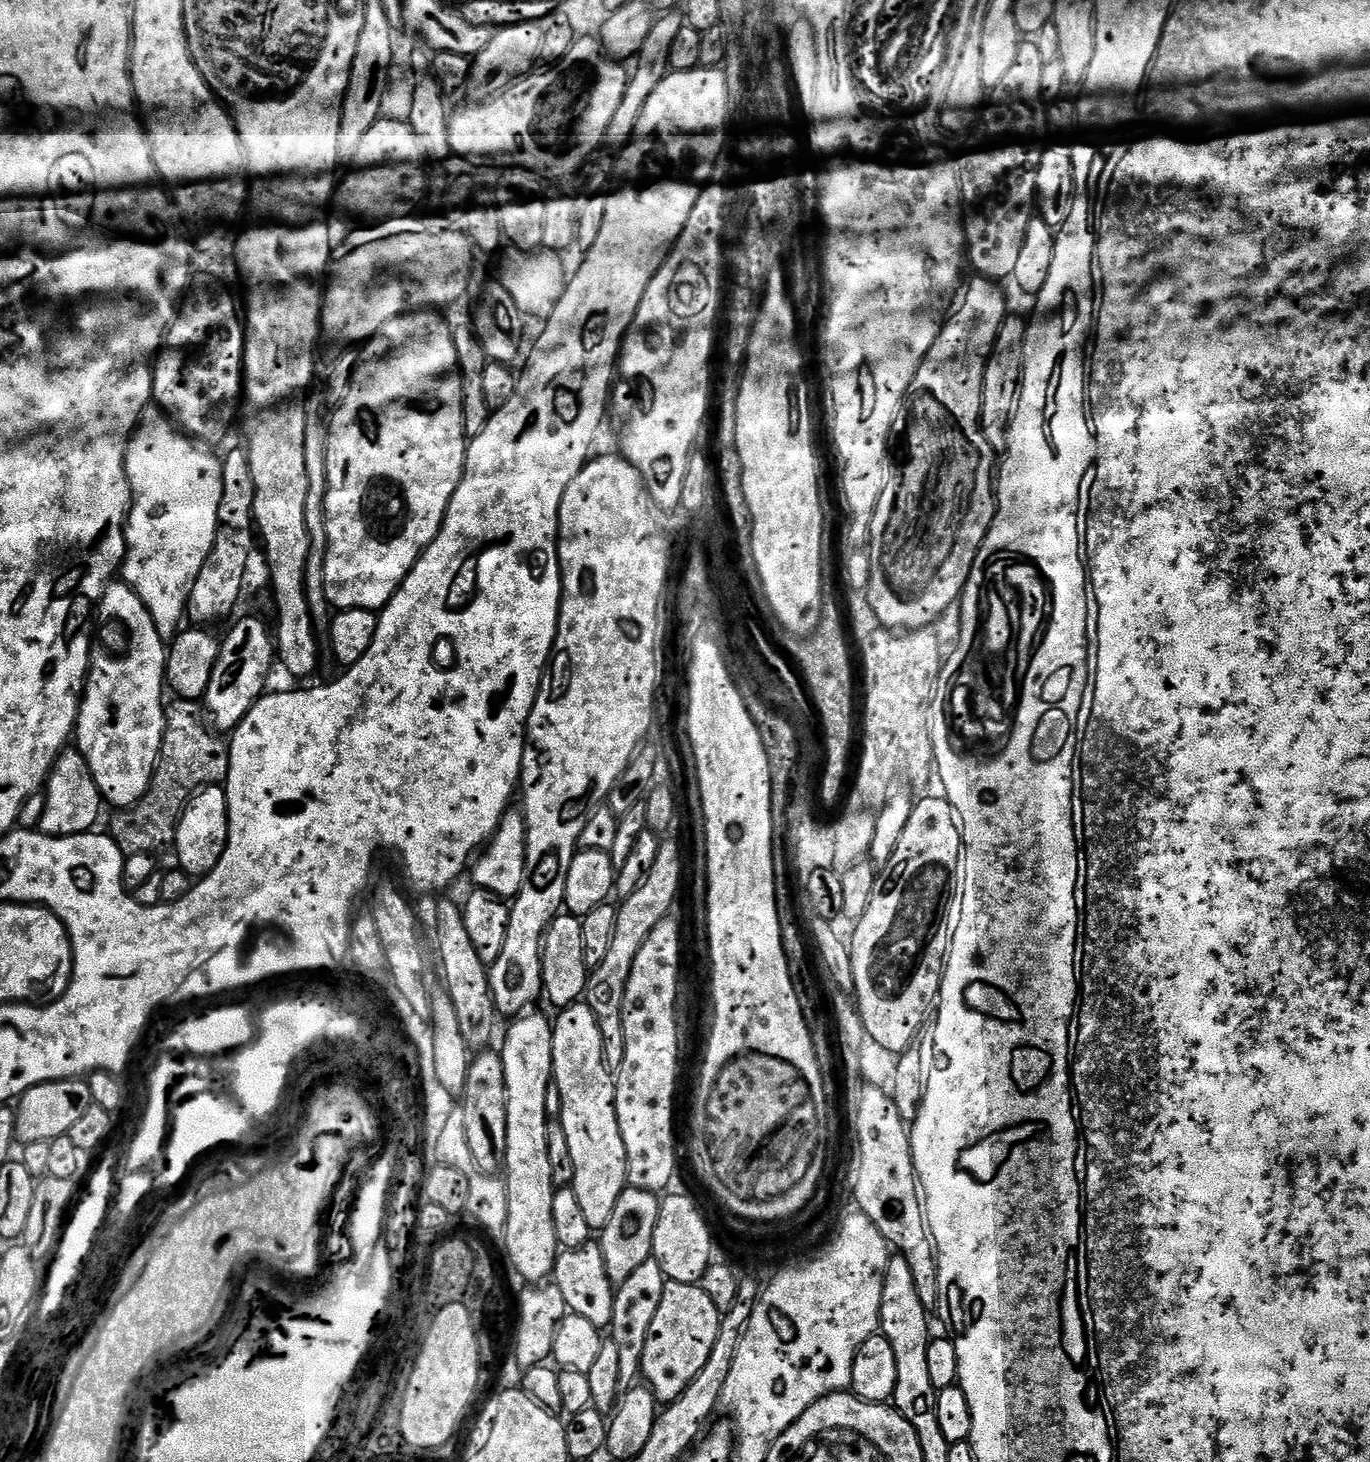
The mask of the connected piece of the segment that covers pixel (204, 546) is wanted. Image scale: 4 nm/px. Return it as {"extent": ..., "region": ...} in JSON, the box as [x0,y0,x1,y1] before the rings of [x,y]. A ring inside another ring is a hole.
{"extent":[122,410,224,642],"region":[[[159,410],[149,411],[145,415],[128,444],[128,457],[124,465],[132,487],[132,509],[128,511],[128,523],[124,530],[128,551],[124,554],[122,580],[136,591],[138,598],[142,598],[146,610],[150,610],[154,618],[154,626],[158,626],[158,634],[166,642],[175,640],[182,628],[180,623],[185,623],[188,599],[203,563],[210,557],[219,526],[224,465],[220,456],[210,456],[206,452],[209,451],[195,446]]]}

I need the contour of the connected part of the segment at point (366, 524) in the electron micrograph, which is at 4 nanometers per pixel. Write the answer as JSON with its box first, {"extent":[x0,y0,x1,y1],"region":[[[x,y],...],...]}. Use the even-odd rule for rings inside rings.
{"extent":[324,316,468,609],"region":[[[436,316],[401,317],[367,341],[365,360],[363,356],[356,365],[350,394],[328,420],[328,553],[324,585],[333,609],[384,609],[420,555],[434,542],[444,525],[454,490],[464,479],[464,459],[468,457],[462,406],[464,383],[457,371],[453,329]]]}

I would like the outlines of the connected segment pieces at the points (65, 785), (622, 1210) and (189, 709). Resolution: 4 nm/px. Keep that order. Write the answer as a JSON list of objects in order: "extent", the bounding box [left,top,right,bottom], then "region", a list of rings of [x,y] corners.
[{"extent":[39,747,102,836],"region":[[[75,747],[65,748],[56,759],[56,764],[48,776],[44,801],[46,814],[42,818],[39,831],[47,836],[80,836],[83,832],[91,832],[97,827],[102,797],[90,774],[86,758]]]},{"extent":[598,1187,661,1286],"region":[[[625,1187],[618,1198],[618,1206],[614,1206],[614,1214],[610,1214],[610,1222],[599,1233],[598,1243],[602,1256],[606,1258],[606,1274],[610,1274],[610,1282],[614,1286],[626,1282],[642,1262],[652,1259],[654,1246],[654,1226],[658,1226],[661,1197],[654,1192]]]},{"extent":[110,698,228,857],"region":[[[176,698],[173,701],[166,712],[160,761],[156,763],[148,793],[132,809],[117,811],[112,820],[110,835],[125,857],[156,854],[159,848],[171,849],[176,843],[176,825],[188,801],[201,788],[220,786],[228,779],[228,744],[220,741],[221,737],[207,723],[203,724],[206,716],[201,705],[194,700]]]}]

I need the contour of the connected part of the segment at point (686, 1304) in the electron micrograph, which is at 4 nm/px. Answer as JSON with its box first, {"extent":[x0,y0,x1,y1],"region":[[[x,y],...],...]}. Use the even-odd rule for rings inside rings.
{"extent":[640,1280,722,1405],"region":[[[668,1280],[662,1290],[662,1302],[654,1314],[654,1322],[650,1326],[650,1334],[646,1342],[646,1350],[642,1350],[640,1359],[640,1372],[643,1383],[652,1389],[657,1401],[661,1405],[673,1404],[677,1398],[698,1378],[698,1370],[706,1366],[706,1358],[710,1358],[710,1350],[714,1350],[714,1342],[718,1342],[718,1330],[722,1314],[714,1302],[710,1302],[710,1294],[700,1284],[687,1284]]]}

